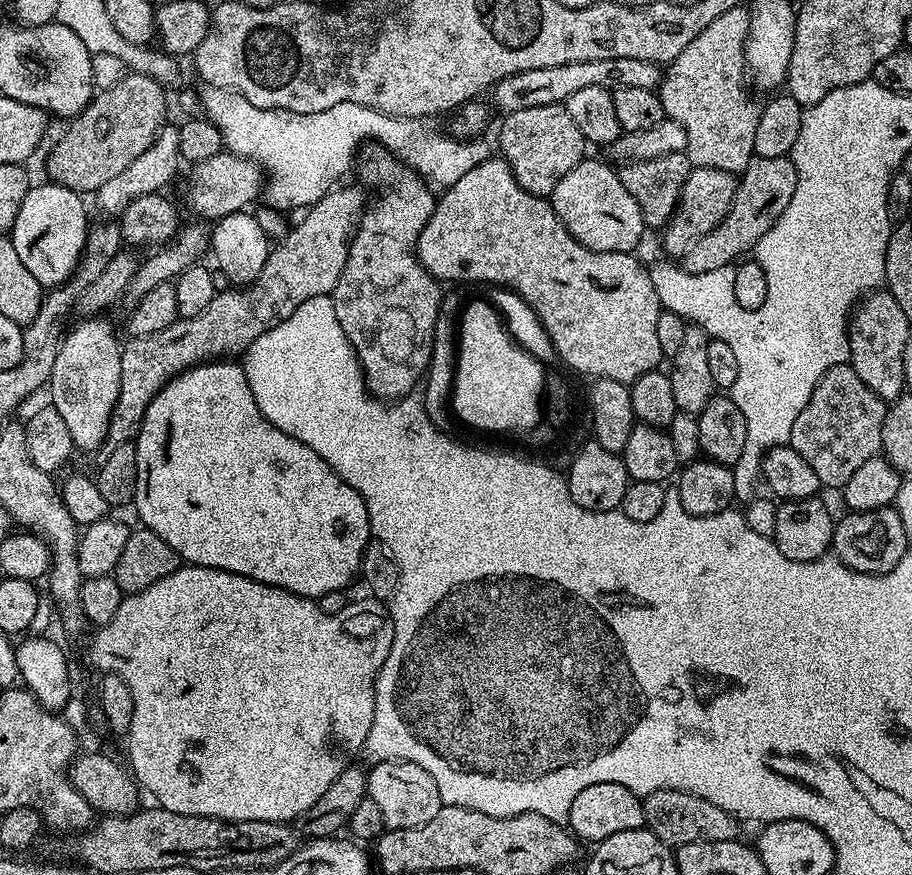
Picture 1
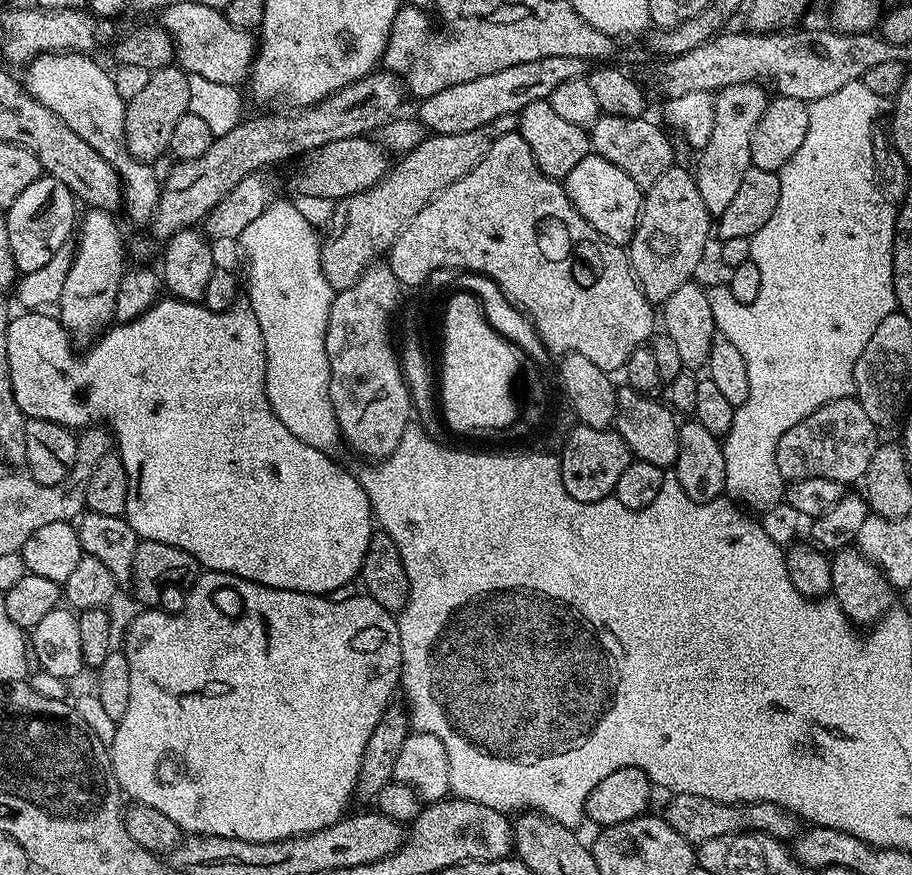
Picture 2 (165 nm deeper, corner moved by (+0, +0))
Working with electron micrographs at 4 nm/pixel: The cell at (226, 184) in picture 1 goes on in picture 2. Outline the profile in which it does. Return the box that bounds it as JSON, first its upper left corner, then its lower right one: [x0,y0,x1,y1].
[292,136,390,202]

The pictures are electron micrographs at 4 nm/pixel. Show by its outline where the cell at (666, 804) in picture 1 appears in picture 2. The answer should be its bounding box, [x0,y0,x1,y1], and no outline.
[662,793,802,846]

